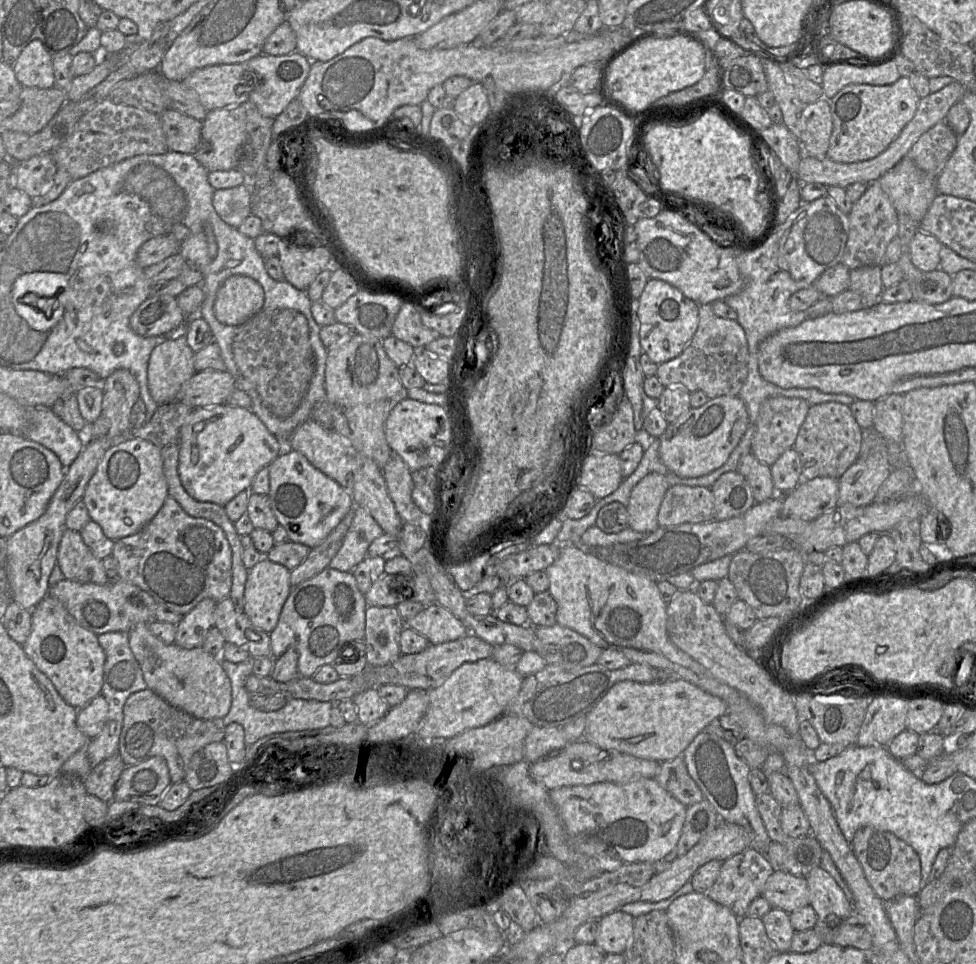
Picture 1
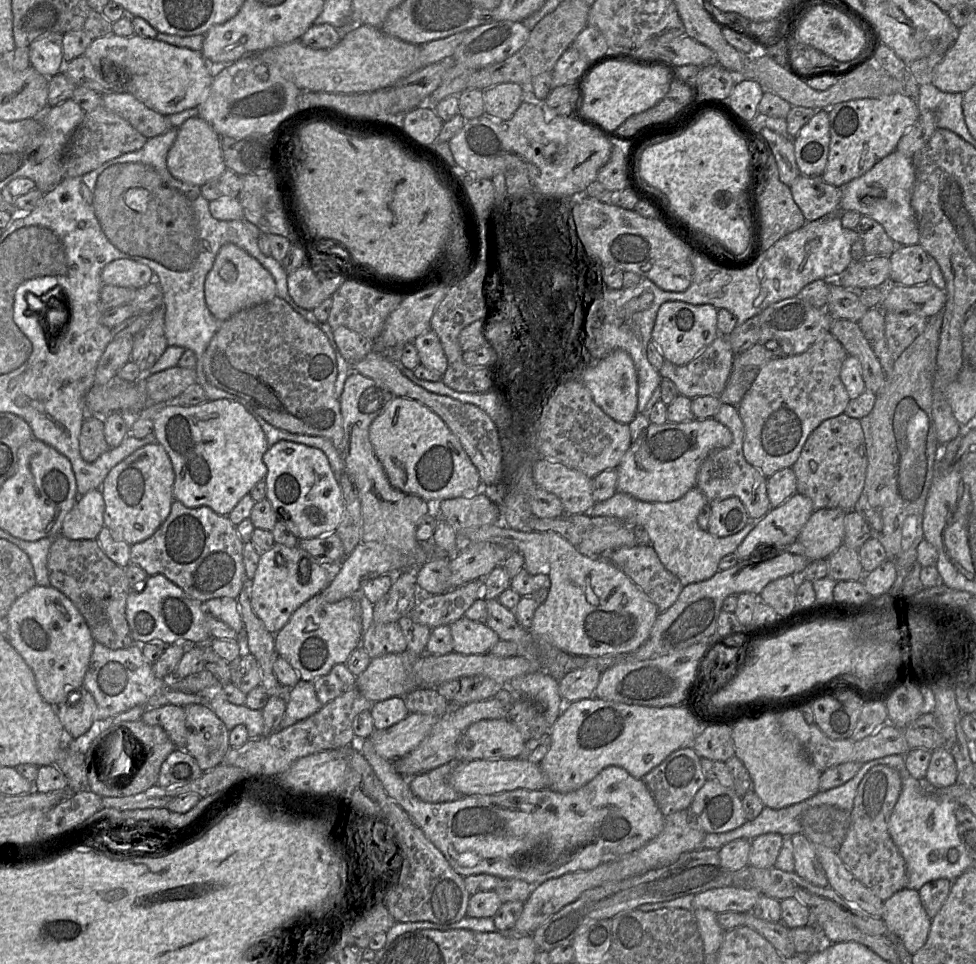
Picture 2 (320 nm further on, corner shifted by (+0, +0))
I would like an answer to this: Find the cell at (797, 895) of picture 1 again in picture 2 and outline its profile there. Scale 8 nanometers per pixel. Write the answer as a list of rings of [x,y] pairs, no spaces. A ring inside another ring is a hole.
[[[713,888],[694,895],[692,909],[705,908],[715,913],[751,912],[762,894],[755,889]]]

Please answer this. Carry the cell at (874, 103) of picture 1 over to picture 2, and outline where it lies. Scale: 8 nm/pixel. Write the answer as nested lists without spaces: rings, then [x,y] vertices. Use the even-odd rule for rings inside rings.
[[[900,93],[836,104],[829,112],[830,143],[823,180],[841,188],[868,172],[877,162],[896,150],[899,140],[914,125],[919,115],[916,102]]]

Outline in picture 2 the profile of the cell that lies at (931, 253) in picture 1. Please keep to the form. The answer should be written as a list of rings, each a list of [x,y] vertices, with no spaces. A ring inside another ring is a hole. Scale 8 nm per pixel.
[[[919,243],[896,245],[890,256],[890,282],[915,286],[929,282],[928,254]]]

